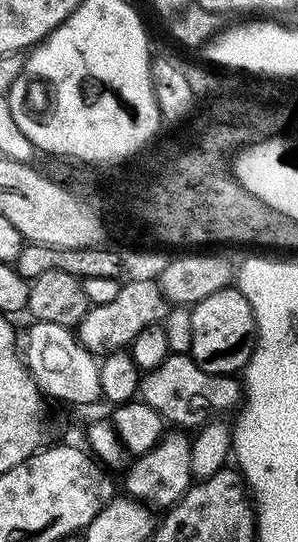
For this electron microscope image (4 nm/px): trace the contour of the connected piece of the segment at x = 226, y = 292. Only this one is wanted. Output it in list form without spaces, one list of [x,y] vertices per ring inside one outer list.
[[[229,287],[206,295],[197,305],[191,306],[193,321],[193,345],[190,355],[202,367],[202,371],[236,375],[243,370],[256,347],[256,320],[250,303],[239,289]]]

